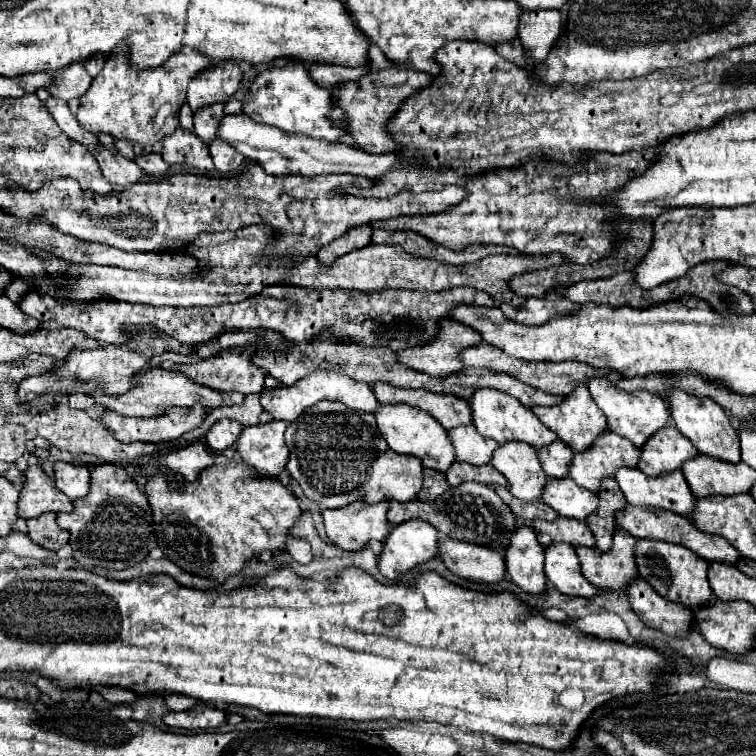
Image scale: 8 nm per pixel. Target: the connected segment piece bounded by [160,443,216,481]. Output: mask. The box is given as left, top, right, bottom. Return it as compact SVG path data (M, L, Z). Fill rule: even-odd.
M192 443L192 445L186 445L178 451L172 451L170 455L166 455L160 465L172 469L172 471L178 471L184 475L184 479L192 481L196 479L196 475L208 467L208 465L214 465L214 459L216 459L216 453L212 453L210 449L206 449L206 445L202 443Z

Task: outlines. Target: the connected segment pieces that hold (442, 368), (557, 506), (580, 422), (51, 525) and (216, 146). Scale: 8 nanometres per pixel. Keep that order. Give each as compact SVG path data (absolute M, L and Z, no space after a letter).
M446 319L446 323L438 323L438 327L440 331L432 341L400 349L398 361L430 375L450 375L452 371L462 371L464 367L458 359L460 349L476 345L480 337L470 327L454 323L454 319Z
M570 477L550 479L542 489L542 501L562 517L574 517L580 521L596 511L596 495L584 487L578 487Z
M578 383L574 387L574 391L568 397L564 397L564 401L560 405L554 405L554 407L532 407L532 411L534 411L534 415L538 419L542 419L542 423L546 427L550 427L558 435L558 439L562 439L574 451L584 451L588 445L592 445L596 435L600 435L602 431L608 429L604 413L598 409L598 405L590 397L588 387L584 383Z
M46 513L46 515L30 519L28 529L30 529L30 539L50 551L56 551L58 545L66 545L70 539L68 531L58 527L56 513Z
M216 139L210 143L210 155L214 159L214 165L220 173L230 173L230 175L236 175L242 171L242 165L244 165L244 157L228 143Z

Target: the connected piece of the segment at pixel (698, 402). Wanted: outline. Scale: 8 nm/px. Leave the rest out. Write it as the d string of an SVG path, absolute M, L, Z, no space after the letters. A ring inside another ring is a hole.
M676 387L666 391L666 403L670 409L670 415L678 427L678 431L682 435L686 435L692 445L700 451L706 453L710 457L722 459L722 461L730 461L730 463L738 463L740 461L740 443L738 443L738 431L730 425L730 419L726 415L726 411L712 399L704 399L704 397L696 397L696 395L688 395Z

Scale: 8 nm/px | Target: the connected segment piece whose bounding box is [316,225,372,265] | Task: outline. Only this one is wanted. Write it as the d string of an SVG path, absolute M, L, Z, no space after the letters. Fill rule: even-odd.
M358 225L358 227L352 227L350 231L346 231L342 237L334 239L332 243L324 245L320 251L318 251L318 259L320 263L324 265L332 265L332 261L340 255L346 255L350 251L356 251L356 249L362 249L366 245L372 243L372 227L370 225Z

